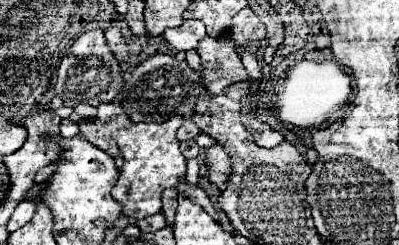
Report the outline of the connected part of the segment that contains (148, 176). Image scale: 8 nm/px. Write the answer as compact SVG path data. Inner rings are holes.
M174 116L160 124L132 124L130 128L118 130L114 140L124 158L124 166L120 170L120 178L112 188L112 196L122 204L122 214L128 218L140 220L148 218L162 208L162 192L166 188L178 186L186 182L186 158L178 148L176 130L182 126L182 118Z

